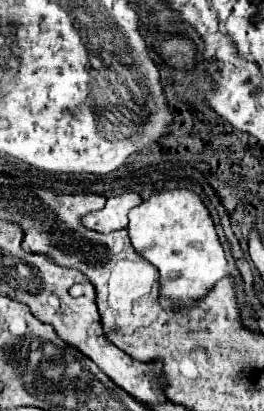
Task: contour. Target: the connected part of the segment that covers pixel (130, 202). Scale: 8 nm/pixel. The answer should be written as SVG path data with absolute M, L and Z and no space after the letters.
M134 192L108 198L106 206L102 210L98 210L98 212L86 214L86 218L82 218L82 224L92 228L92 230L98 230L102 234L122 230L122 228L128 226L128 212L134 206L140 206L142 202L144 202L142 196L134 194Z

